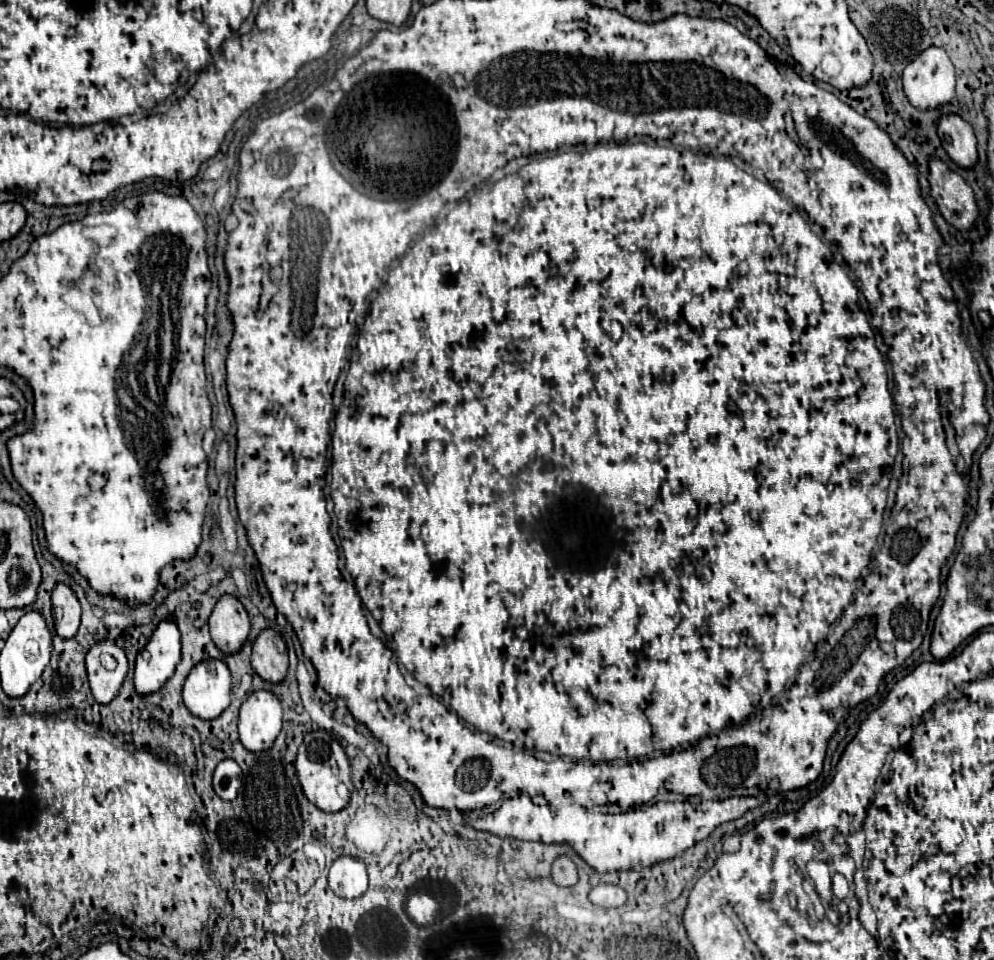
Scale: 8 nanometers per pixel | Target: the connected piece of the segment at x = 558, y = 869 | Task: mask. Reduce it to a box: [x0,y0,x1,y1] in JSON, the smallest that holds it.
[552,858,578,886]

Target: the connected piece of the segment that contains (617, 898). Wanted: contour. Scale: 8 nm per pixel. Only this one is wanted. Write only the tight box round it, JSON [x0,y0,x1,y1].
[588,884,626,908]

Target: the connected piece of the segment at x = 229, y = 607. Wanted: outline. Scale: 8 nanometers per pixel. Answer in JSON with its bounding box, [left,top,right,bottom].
[210,598,250,654]

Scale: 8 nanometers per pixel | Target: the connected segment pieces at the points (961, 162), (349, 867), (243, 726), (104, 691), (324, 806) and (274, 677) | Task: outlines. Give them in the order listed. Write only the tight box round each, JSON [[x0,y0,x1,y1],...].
[[938,116,978,170],[328,856,368,898],[240,690,282,752],[86,640,128,704],[296,730,354,812],[252,630,288,684]]

